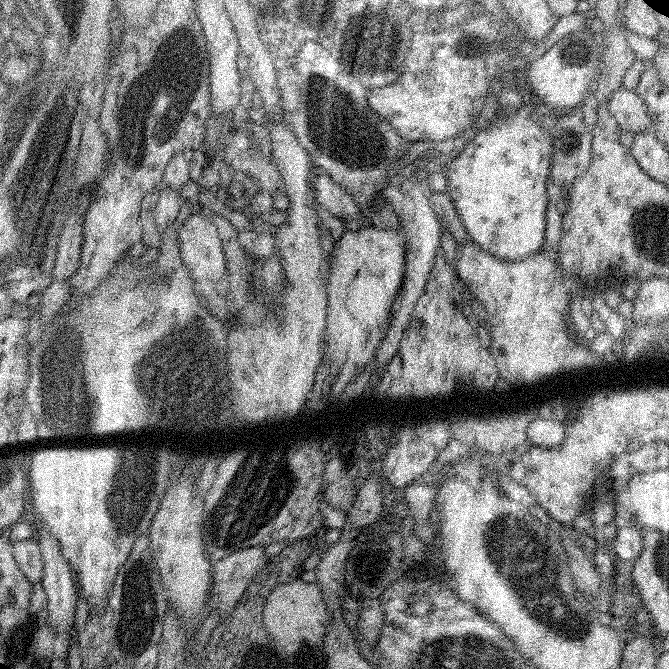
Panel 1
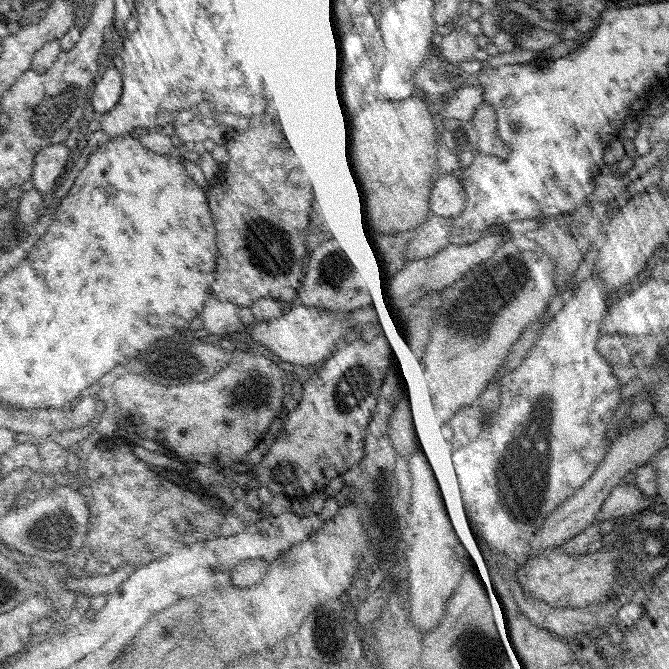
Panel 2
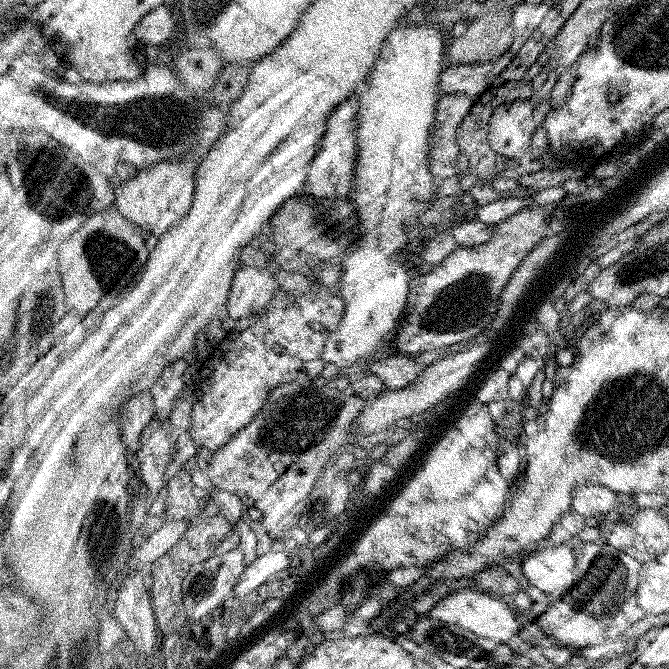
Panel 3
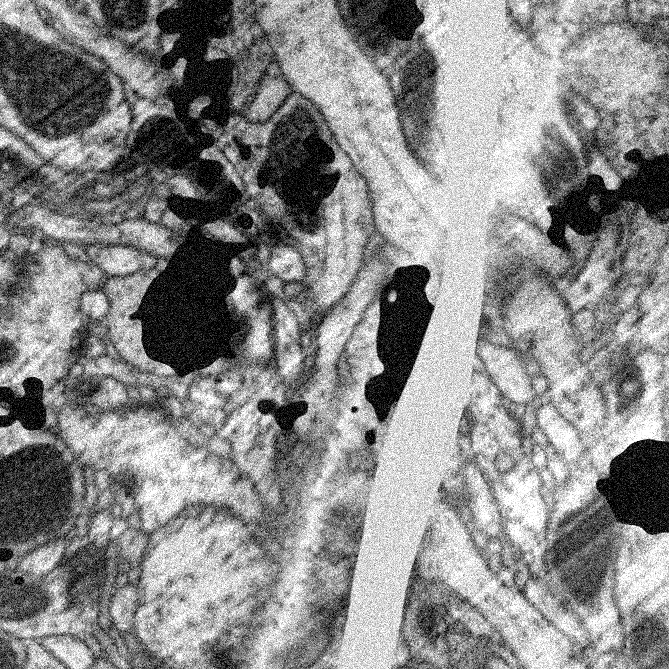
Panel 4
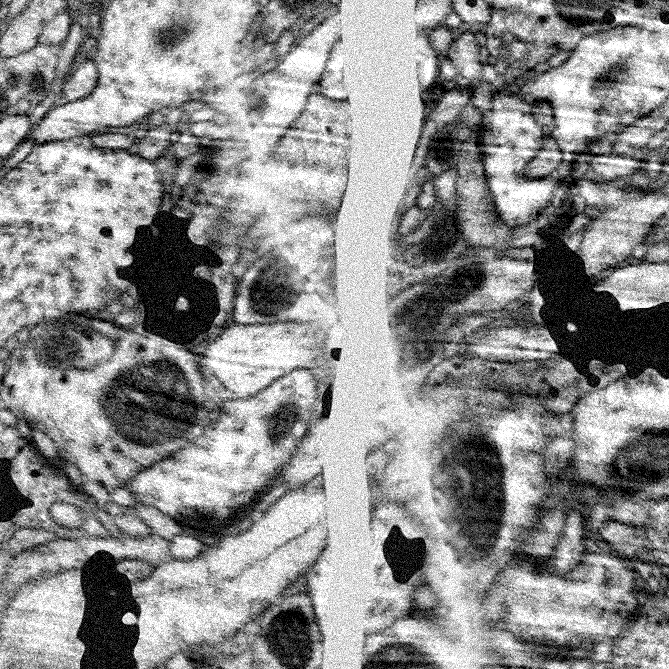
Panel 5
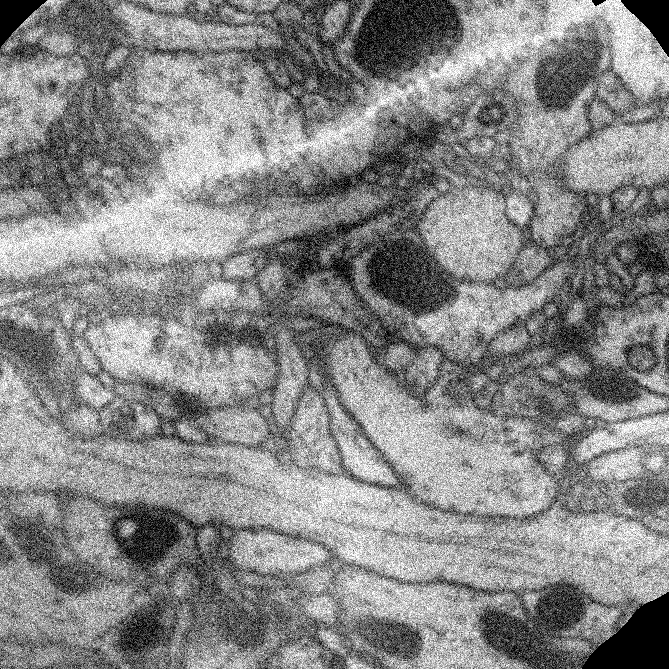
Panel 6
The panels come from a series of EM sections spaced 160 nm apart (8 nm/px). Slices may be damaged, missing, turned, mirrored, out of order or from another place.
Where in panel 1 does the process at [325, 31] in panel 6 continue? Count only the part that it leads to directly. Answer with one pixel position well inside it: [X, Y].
[656, 299]

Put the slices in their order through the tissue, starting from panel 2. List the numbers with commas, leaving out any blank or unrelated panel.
2, 5, 3, 6, 4, 1

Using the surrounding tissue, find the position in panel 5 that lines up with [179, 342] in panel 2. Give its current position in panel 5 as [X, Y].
[95, 324]

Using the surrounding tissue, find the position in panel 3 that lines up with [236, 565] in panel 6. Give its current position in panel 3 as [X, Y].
[144, 188]

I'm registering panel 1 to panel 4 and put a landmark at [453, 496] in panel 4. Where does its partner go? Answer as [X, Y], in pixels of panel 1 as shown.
[302, 148]

